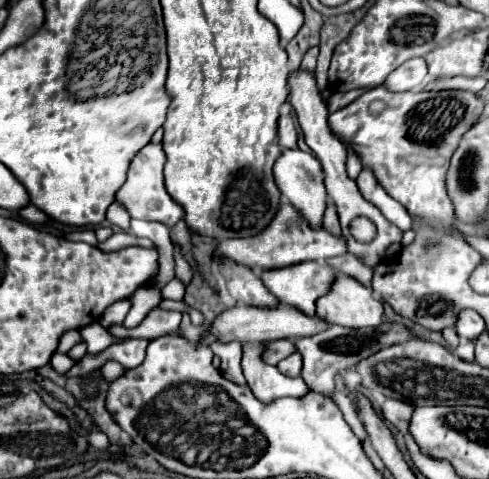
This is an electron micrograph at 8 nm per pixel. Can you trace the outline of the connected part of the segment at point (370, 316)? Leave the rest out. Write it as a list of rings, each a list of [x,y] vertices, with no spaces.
[[[336,274],[330,290],[316,300],[316,316],[330,324],[378,326],[382,314],[382,302],[374,296],[372,288],[346,274]]]

